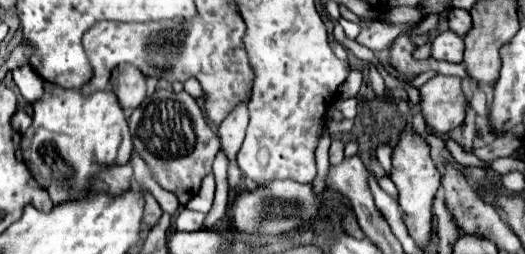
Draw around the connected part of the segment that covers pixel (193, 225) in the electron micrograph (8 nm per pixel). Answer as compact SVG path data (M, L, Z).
M184 208L184 210L180 210L180 214L176 218L176 228L182 232L196 232L196 230L200 230L202 222L204 222L204 214Z

